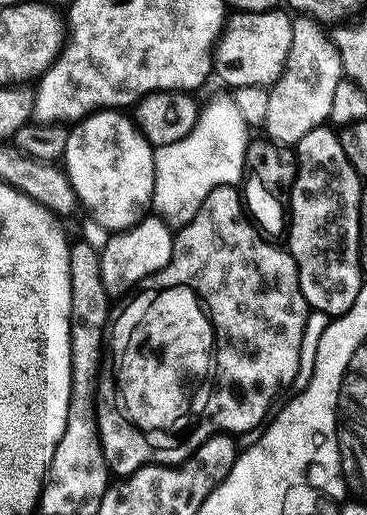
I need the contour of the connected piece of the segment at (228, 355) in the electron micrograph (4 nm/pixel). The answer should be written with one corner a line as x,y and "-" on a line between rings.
235,185
214,187
214,191
210,191
210,195
202,199
202,207
198,207
194,219
175,230
170,263
166,268
153,273
150,281
153,285
166,283
167,286
185,284
186,287
194,287
204,306
208,308
208,318
212,320
216,335
214,346
216,386
213,389
211,386
198,420
179,438
181,441
177,445
151,445
144,438
147,437
145,430
139,429
128,420
128,414
120,404
115,372
101,372
96,391
96,422
100,428
104,458
109,470
117,478
123,479
144,465
171,467
180,464
181,461
187,461
198,446
213,433
241,435
240,433
248,433
251,429
259,430
265,424
269,416
268,408
271,407
272,400
279,395
280,388
300,377
302,335
304,322
310,310
300,290
298,271
292,254
287,248
280,246
279,249
278,246
264,241
263,236
265,237
265,234
250,220
241,190

